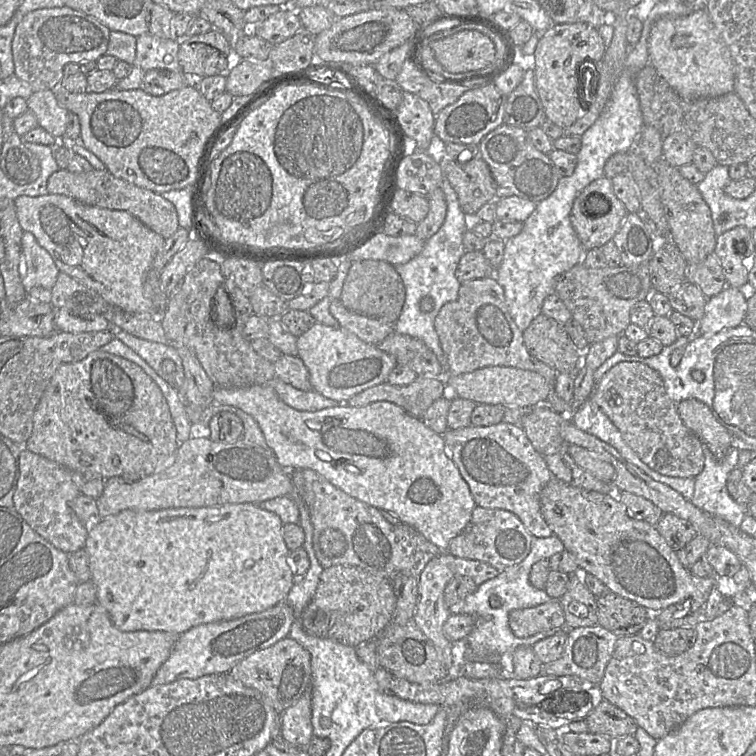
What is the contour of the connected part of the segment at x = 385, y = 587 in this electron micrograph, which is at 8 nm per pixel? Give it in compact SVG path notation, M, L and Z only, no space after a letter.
M350 565L331 566L321 573L315 595L302 612L302 627L312 636L357 647L375 639L392 621L396 600L390 579Z

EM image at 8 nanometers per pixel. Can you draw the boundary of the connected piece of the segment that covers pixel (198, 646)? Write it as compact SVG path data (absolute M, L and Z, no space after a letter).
M280 602L262 612L192 627L177 637L169 658L158 669L150 686L181 679L197 679L205 675L226 674L242 659L287 637L293 622L292 608L286 602Z

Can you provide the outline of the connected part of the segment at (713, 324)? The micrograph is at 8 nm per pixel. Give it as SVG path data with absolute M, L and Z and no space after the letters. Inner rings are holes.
M726 287L708 298L704 316L697 322L695 335L710 335L744 323L748 291Z

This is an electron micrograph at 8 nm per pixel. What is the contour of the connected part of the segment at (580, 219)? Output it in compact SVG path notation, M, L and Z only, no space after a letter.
M606 177L594 180L576 197L570 212L570 221L585 250L601 248L612 241L628 215L624 204L615 196L612 182Z

